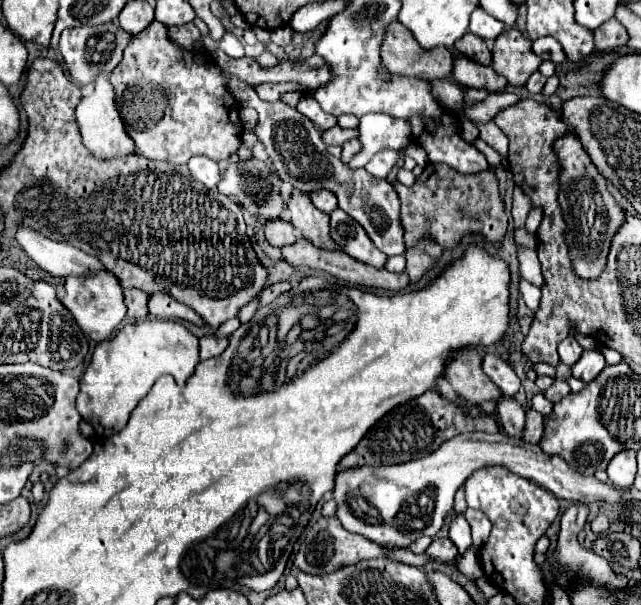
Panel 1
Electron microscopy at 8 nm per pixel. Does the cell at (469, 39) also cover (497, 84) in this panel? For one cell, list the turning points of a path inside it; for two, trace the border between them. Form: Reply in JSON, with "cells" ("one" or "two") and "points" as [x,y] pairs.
{"cells":"two","points":[[455,50],[459,51],[461,54],[464,54],[465,56],[467,56],[467,58],[470,58],[475,62],[479,62],[479,64],[491,65]]}

